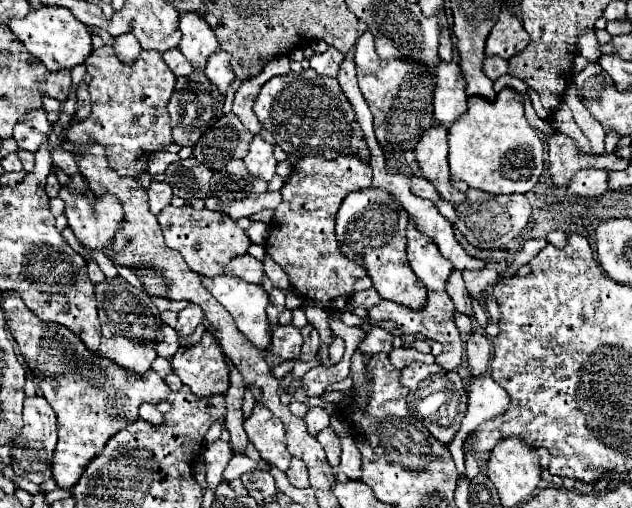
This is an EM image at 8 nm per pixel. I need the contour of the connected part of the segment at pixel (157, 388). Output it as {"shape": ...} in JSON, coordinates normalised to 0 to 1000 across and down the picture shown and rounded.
{"shape":[[[106,728],[106,744],[100,752],[68,752],[68,783],[78,791],[78,799],[90,815],[90,846],[93,846],[93,870],[84,894],[84,941],[93,953],[93,961],[112,961],[128,941],[138,913],[163,886],[169,866],[195,846],[201,835],[214,831],[220,823],[220,799],[223,791],[255,791],[264,787],[267,760],[248,732],[233,732],[229,740],[214,740],[204,752],[201,764],[166,764],[150,760],[147,752],[138,752],[128,736],[119,736],[119,728]]]}

